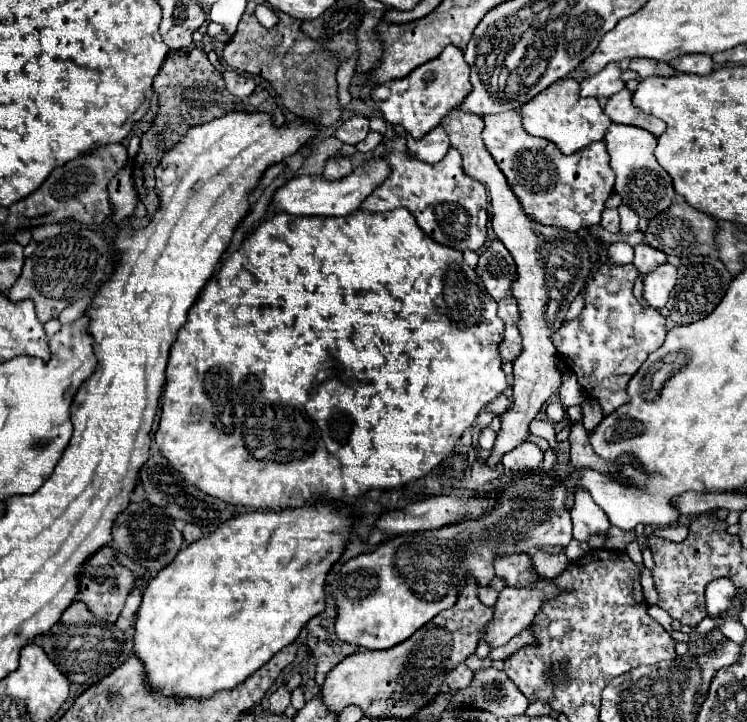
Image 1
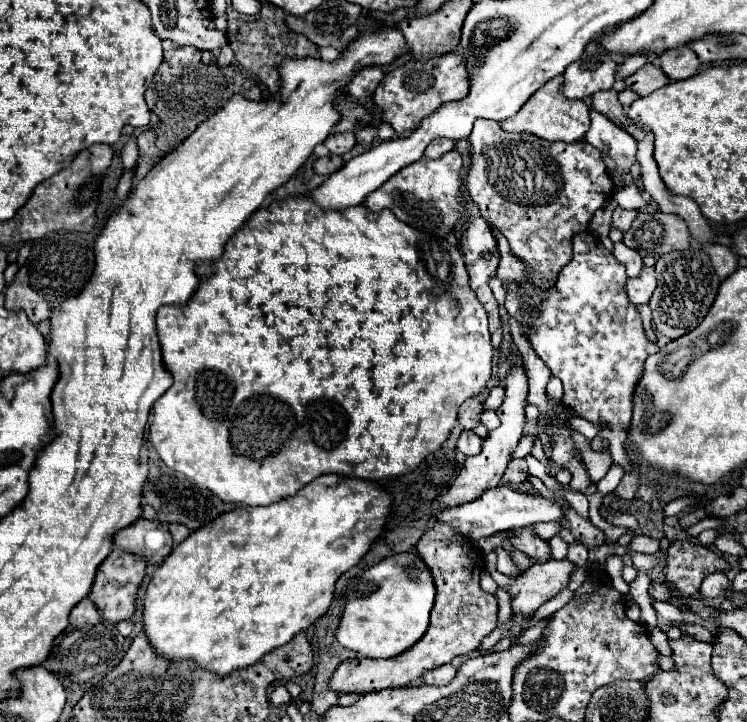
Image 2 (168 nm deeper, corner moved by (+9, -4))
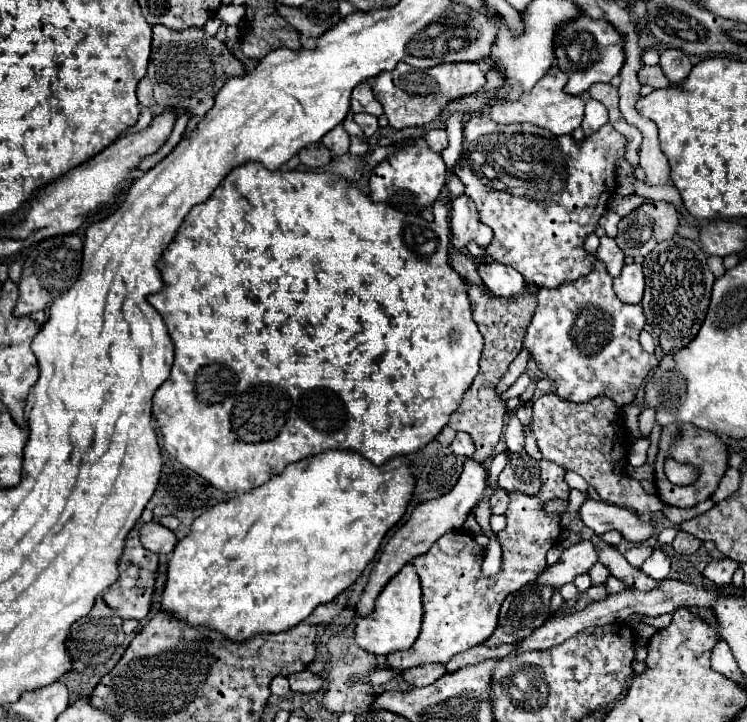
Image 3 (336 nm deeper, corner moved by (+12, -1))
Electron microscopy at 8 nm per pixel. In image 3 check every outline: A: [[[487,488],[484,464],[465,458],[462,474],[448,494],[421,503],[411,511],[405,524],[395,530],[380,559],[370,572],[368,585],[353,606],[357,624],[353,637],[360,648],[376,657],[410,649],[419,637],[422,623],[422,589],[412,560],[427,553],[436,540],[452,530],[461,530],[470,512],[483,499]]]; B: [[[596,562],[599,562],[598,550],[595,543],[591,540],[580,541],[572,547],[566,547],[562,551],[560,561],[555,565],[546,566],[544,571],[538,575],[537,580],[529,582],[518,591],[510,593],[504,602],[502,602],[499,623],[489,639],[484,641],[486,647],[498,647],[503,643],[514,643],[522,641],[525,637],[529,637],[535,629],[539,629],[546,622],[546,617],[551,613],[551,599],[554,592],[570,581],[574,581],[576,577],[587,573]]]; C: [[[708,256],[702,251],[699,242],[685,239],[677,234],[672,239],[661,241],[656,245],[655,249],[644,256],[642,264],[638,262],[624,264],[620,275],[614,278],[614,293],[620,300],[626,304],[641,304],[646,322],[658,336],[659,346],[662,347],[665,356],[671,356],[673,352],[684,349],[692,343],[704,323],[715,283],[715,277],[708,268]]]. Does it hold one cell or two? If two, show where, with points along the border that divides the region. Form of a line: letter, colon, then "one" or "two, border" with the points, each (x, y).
A: two, border (411, 562), (407, 562), (379, 592), (375, 598), (372, 611), (358, 619)
B: two, border (537, 580), (538, 583), (547, 584), (556, 590)
C: two, border (641, 264), (644, 280), (641, 303)

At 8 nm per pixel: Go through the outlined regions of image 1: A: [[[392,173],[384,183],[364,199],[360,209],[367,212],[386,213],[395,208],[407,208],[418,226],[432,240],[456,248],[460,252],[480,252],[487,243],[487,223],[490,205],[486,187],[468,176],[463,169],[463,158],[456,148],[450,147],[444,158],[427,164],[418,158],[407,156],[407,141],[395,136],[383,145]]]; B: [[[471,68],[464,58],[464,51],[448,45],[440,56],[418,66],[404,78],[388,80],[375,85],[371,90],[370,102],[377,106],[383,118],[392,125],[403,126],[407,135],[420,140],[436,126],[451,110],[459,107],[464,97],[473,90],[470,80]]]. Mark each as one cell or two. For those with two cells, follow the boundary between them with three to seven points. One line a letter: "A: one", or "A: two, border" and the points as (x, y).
A: one
B: one

